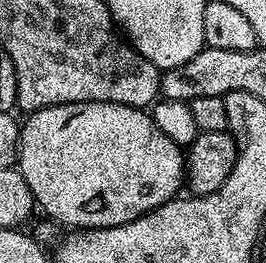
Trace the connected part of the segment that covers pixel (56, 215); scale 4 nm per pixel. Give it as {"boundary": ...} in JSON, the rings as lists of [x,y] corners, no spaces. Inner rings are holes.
{"boundary":[[[62,103],[46,107],[40,111],[32,111],[22,120],[19,128],[19,158],[17,169],[25,177],[29,189],[33,189],[33,197],[40,212],[44,211],[48,220],[56,224],[64,223],[67,229],[90,229],[92,227],[116,227],[133,221],[138,215],[146,215],[152,207],[160,207],[180,194],[179,183],[185,179],[185,151],[155,124],[152,116],[144,108],[117,105],[116,103]]]}

